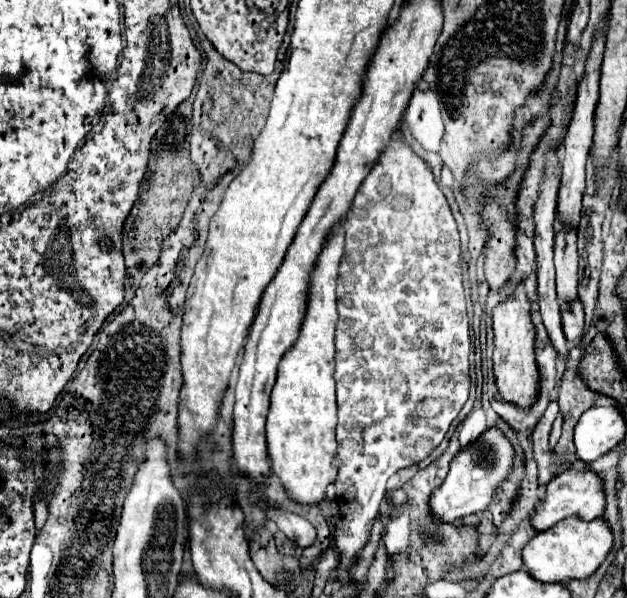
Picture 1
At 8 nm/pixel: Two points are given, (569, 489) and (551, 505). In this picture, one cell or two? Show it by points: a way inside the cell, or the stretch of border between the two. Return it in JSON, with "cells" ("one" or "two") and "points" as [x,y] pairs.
{"cells":"one","points":[[560,498]]}

